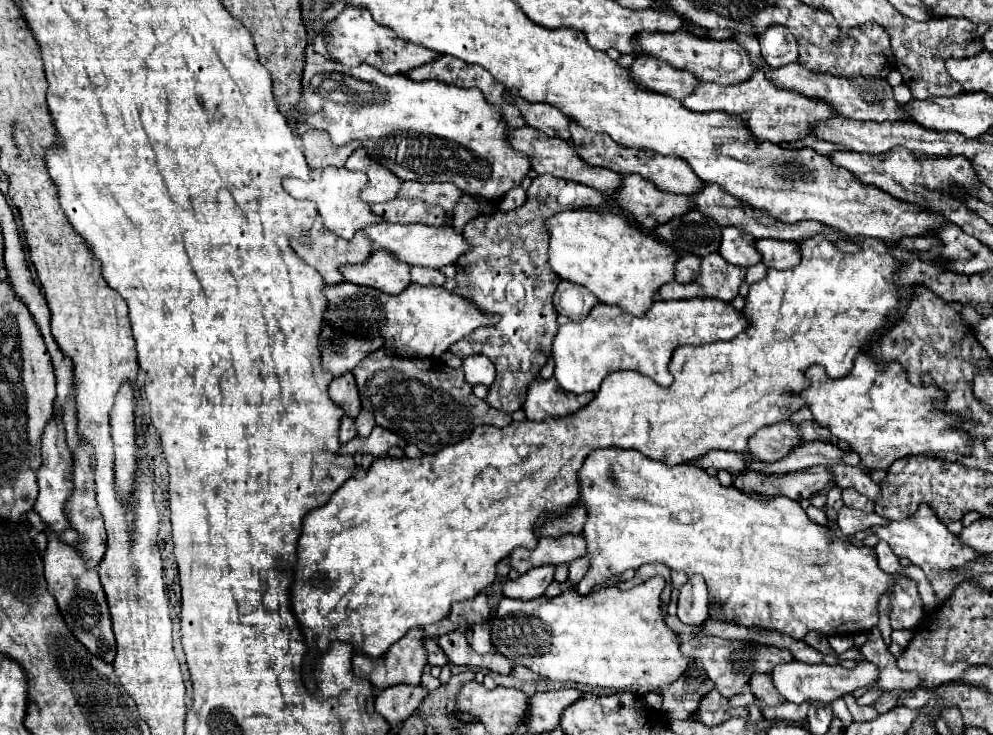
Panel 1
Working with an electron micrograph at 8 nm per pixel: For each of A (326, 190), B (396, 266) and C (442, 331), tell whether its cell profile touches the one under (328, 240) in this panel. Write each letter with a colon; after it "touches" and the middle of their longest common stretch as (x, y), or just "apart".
A: touches (340, 235)
B: touches (354, 264)
C: touches (335, 284)

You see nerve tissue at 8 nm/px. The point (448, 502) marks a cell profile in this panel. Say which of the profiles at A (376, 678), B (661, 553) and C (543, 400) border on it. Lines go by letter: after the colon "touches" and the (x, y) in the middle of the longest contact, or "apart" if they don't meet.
A: touches (387, 649)
B: touches (625, 450)
C: touches (561, 415)

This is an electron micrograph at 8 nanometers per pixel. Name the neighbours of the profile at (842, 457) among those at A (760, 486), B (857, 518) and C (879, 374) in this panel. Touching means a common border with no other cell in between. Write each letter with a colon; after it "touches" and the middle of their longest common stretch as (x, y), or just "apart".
A: touches (788, 470)
B: apart
C: touches (858, 455)

